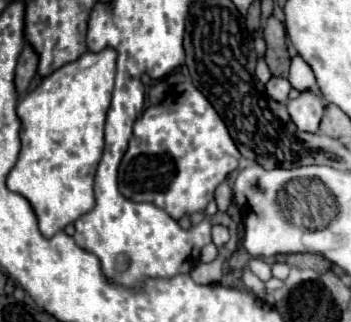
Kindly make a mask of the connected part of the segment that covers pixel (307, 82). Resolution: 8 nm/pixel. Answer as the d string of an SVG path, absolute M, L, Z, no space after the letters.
M295 55L291 59L291 67L289 67L289 83L291 87L295 87L297 91L313 91L317 93L317 79L313 75L313 69L309 67L309 63L301 57Z

